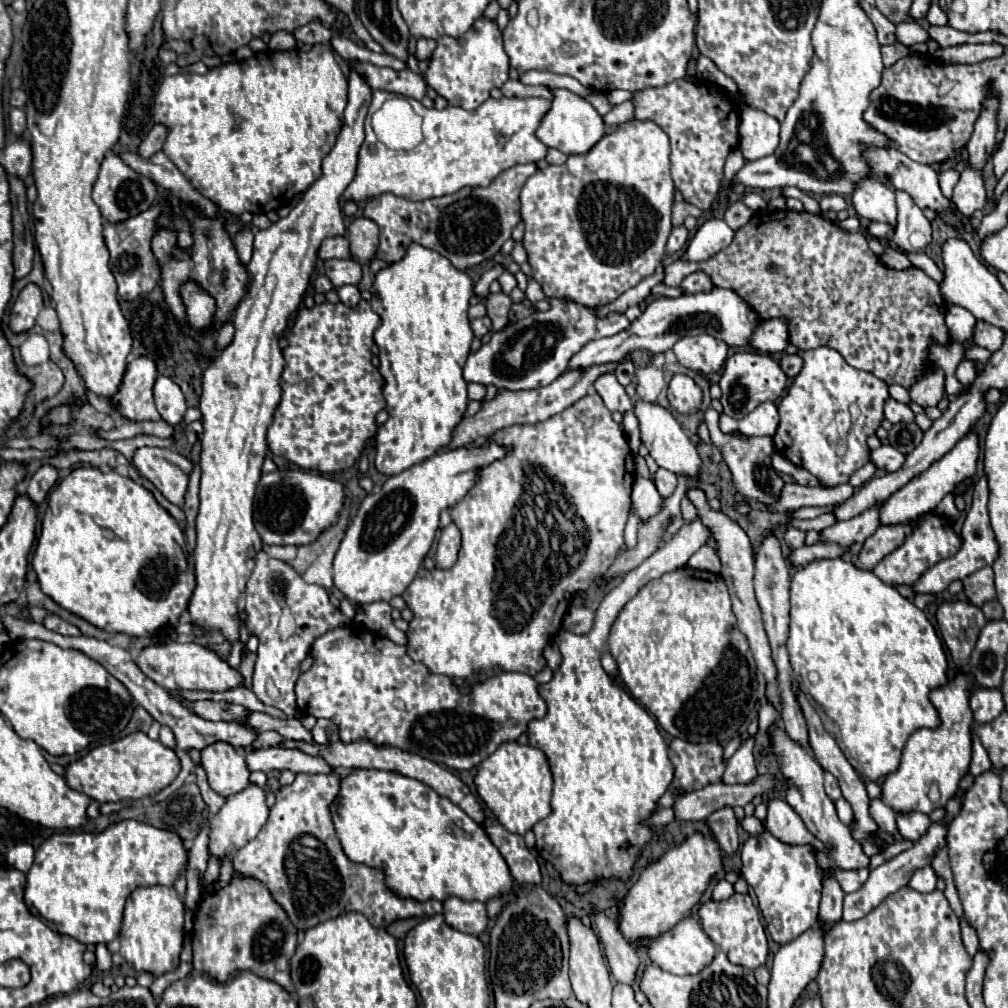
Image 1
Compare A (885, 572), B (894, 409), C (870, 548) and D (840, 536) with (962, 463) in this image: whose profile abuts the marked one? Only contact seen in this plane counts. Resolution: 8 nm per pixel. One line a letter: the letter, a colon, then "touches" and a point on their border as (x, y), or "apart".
A: touches (922, 514)
B: apart
C: touches (894, 524)
D: touches (878, 515)

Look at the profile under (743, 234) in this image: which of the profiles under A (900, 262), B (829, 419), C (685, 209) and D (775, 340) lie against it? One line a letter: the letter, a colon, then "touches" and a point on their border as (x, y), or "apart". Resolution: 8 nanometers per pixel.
A: touches (893, 267)
B: touches (848, 363)
C: apart
D: touches (786, 323)

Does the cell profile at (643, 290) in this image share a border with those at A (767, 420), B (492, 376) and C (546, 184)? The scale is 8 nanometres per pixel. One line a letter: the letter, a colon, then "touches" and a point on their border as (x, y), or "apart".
A: apart
B: touches (607, 313)
C: touches (629, 289)

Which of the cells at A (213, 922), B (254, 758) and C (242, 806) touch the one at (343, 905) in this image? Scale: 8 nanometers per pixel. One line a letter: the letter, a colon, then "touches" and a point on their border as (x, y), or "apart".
A: touches (272, 899)
B: touches (317, 773)
C: touches (254, 838)

